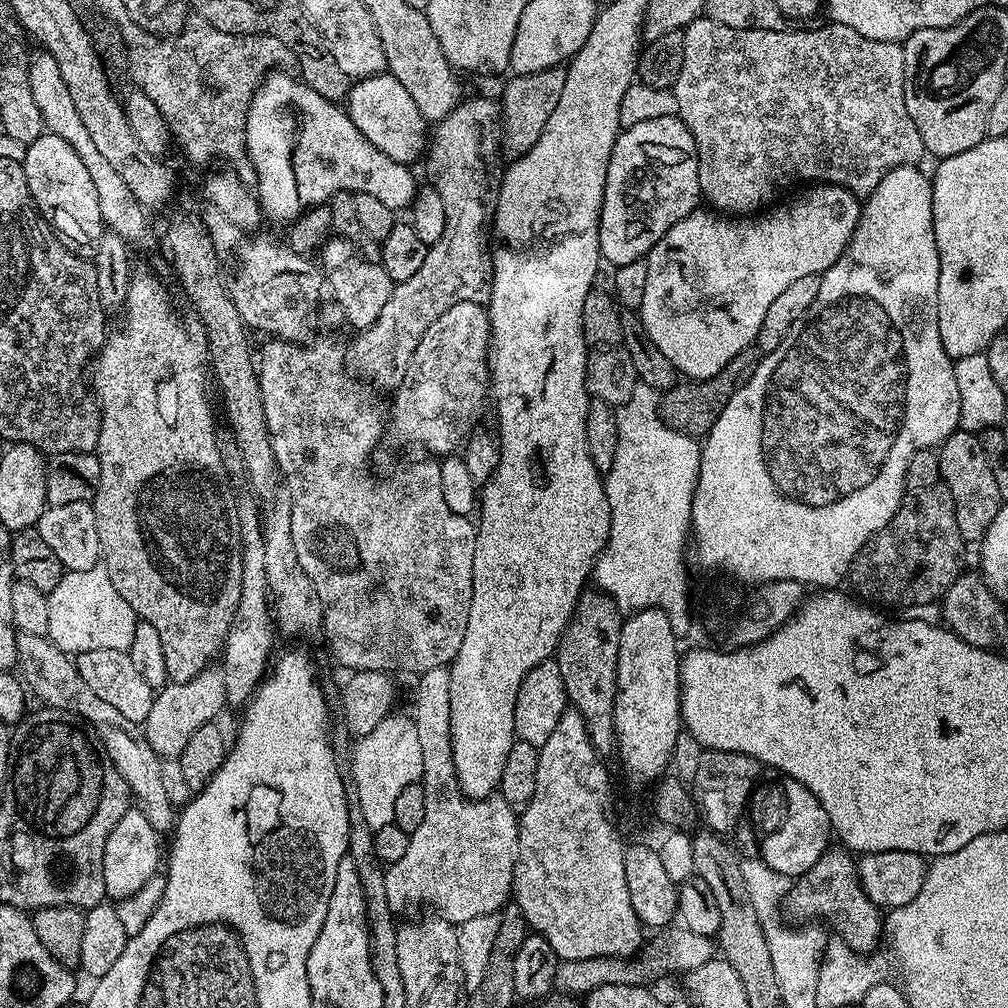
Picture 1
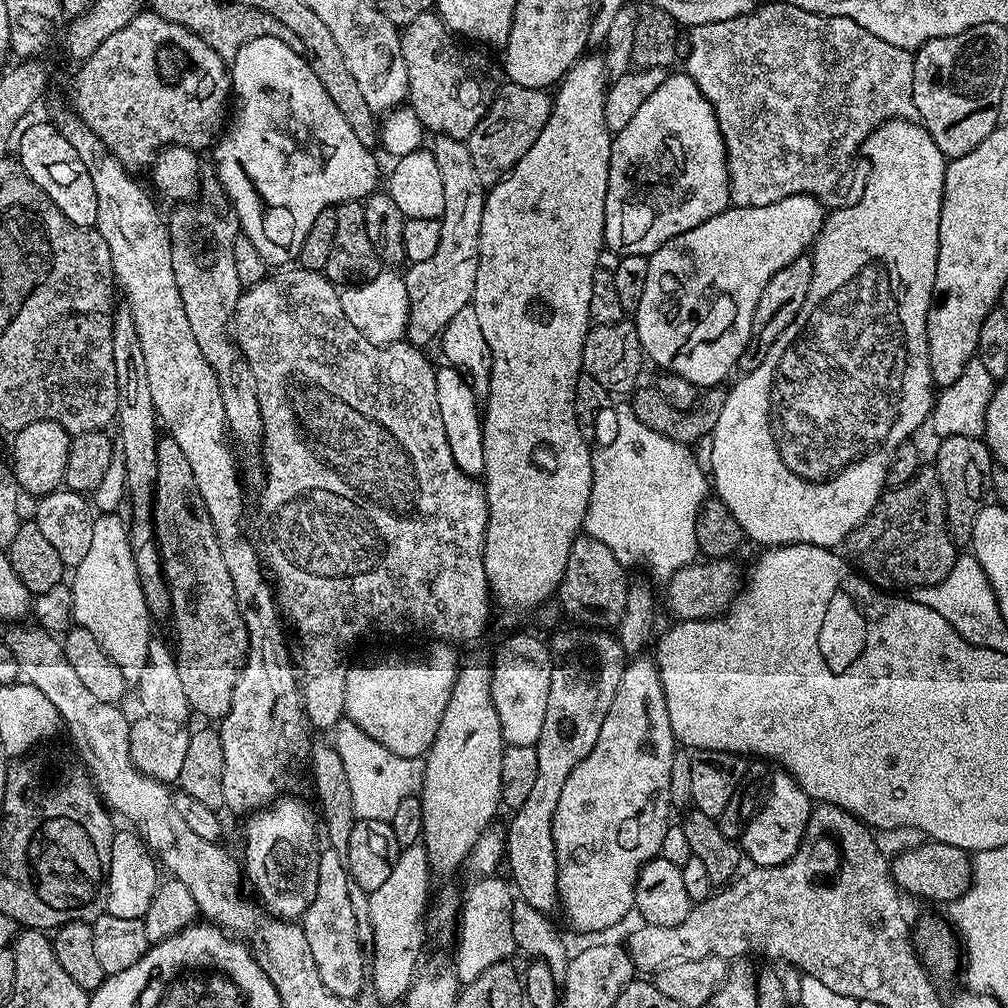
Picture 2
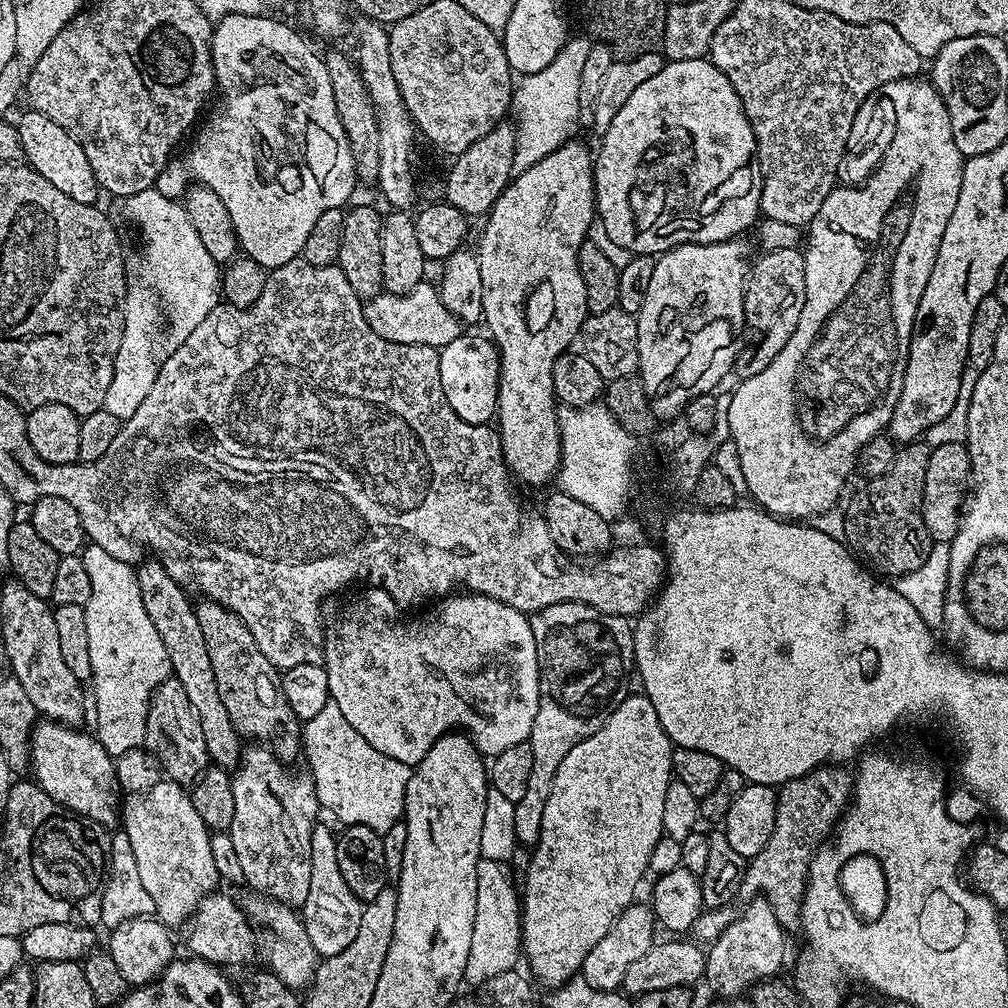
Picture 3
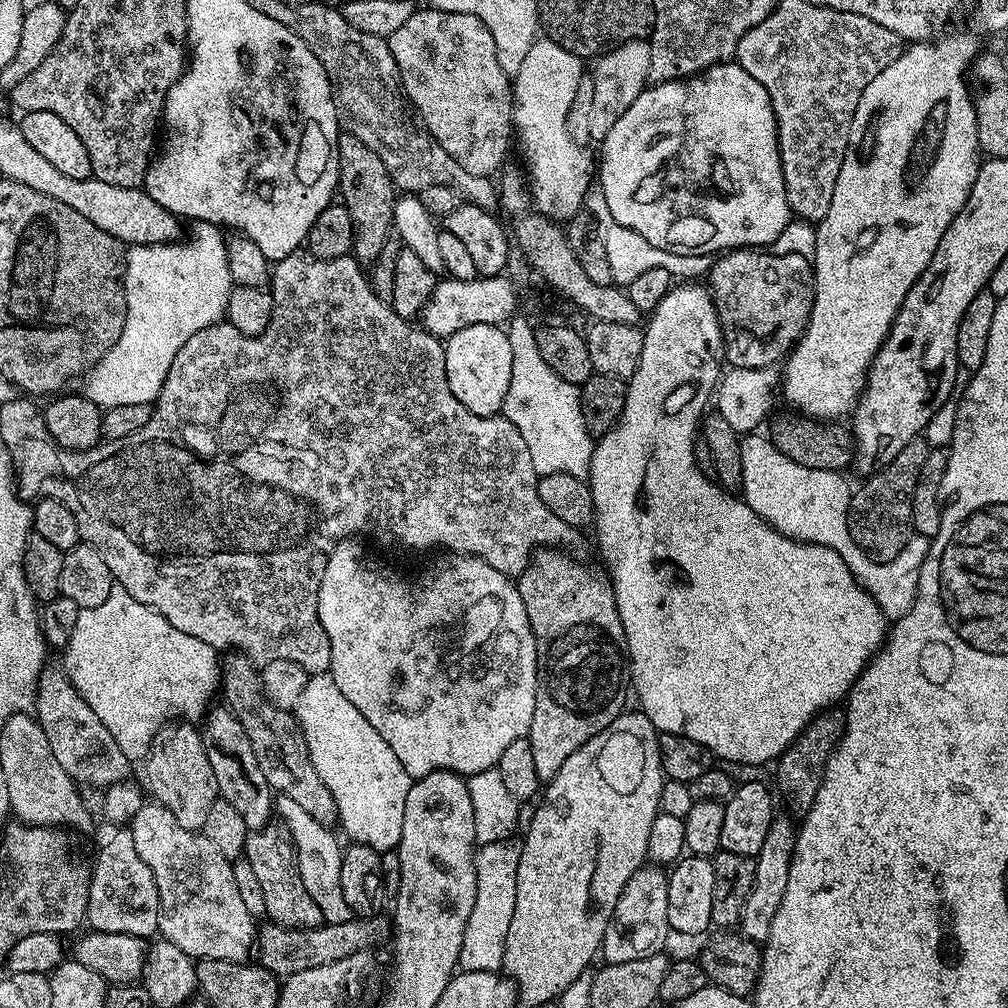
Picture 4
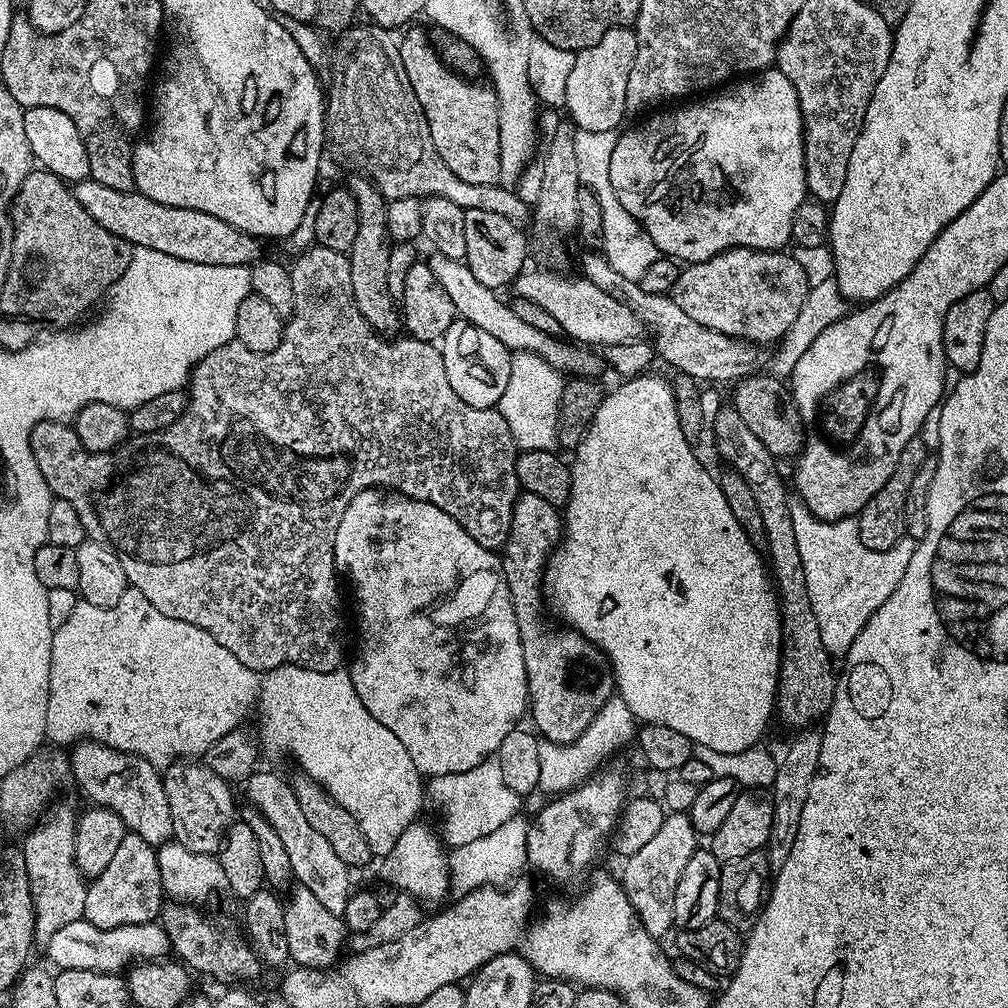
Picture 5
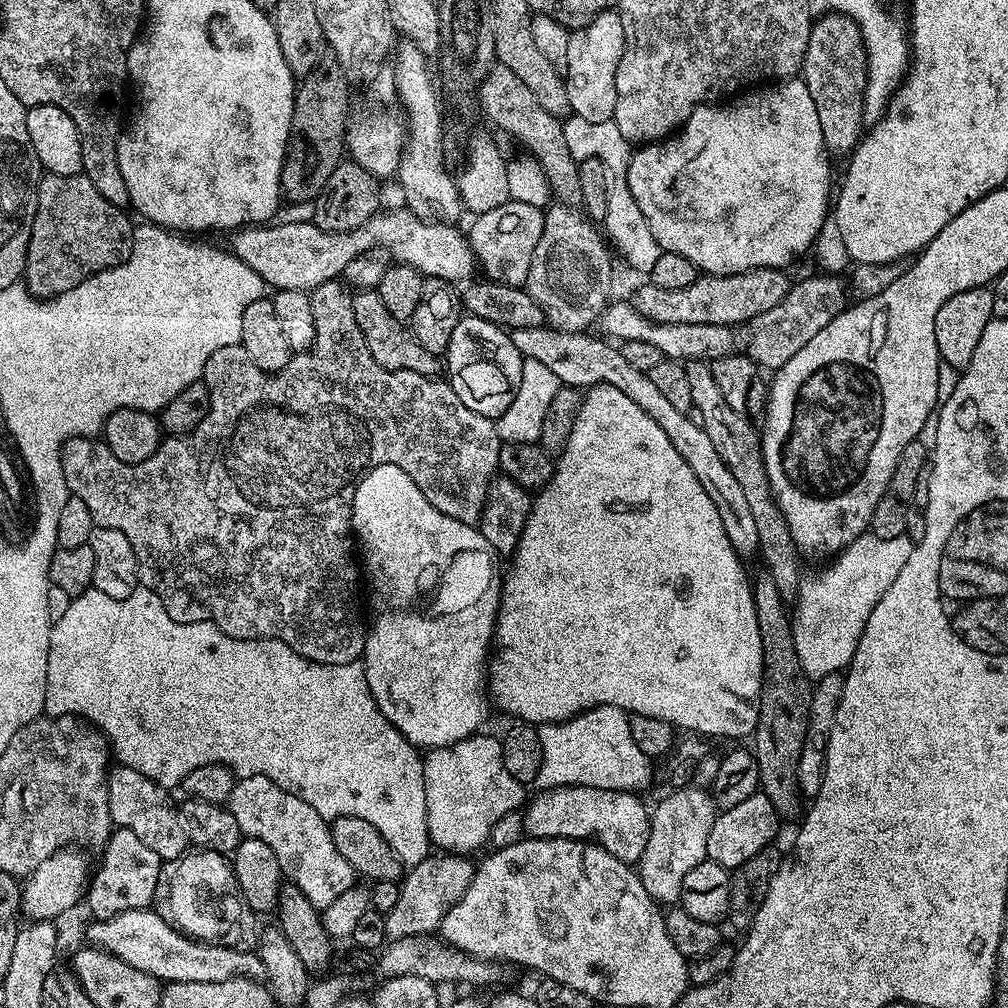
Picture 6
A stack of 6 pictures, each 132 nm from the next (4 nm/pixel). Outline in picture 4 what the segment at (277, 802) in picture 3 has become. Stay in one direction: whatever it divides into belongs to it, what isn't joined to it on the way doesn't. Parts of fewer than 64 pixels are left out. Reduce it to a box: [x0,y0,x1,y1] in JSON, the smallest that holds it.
[243,822,324,928]

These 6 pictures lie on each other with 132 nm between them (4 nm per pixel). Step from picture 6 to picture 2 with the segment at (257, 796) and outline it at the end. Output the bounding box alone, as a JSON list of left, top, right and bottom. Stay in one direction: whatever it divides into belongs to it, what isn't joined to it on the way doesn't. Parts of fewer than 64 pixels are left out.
[302,847,366,1001]

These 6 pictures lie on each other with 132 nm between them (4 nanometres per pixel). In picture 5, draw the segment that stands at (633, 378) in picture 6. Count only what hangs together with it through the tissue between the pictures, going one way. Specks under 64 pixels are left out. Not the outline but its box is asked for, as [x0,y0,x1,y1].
[426,251,601,378]

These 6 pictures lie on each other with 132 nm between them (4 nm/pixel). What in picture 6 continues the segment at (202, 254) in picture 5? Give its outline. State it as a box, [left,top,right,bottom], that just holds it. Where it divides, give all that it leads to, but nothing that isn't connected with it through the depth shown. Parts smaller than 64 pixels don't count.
[230,206,477,292]

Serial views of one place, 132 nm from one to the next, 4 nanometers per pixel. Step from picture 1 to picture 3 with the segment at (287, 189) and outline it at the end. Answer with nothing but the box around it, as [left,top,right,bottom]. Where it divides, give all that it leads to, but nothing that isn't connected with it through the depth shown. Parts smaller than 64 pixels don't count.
[188,14,358,270]

